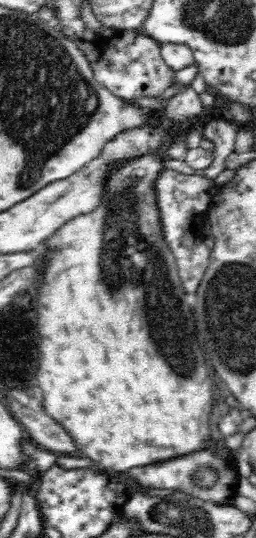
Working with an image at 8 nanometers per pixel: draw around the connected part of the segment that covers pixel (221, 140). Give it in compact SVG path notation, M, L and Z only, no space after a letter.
M211 118L205 126L191 130L186 135L185 147L194 149L202 140L211 141L213 144L213 163L209 168L203 169L204 177L209 179L209 188L216 185L215 178L225 170L225 160L233 152L236 142L237 125L223 119Z

